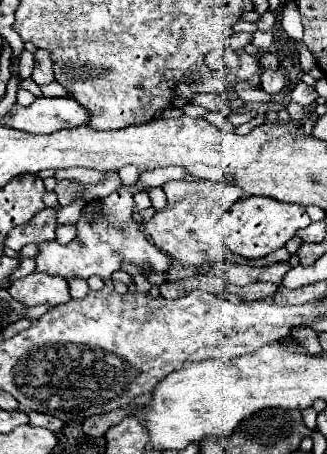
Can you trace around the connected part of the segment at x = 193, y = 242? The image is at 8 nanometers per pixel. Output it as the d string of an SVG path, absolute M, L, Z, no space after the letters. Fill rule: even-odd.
M173 180L166 182L162 188L167 196L167 208L159 210L145 224L145 232L159 249L183 266L223 264L207 260L227 248L243 258L263 258L273 250L283 248L299 228L307 228L311 224L305 206L283 204L265 196L241 198L243 190L225 182ZM227 202L233 202L229 212Z

